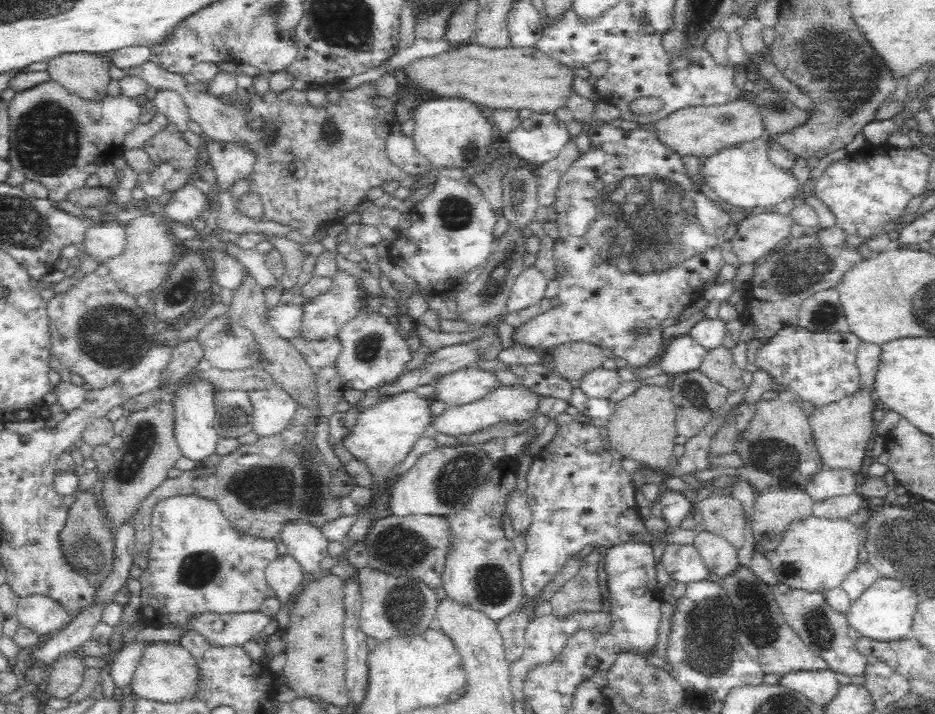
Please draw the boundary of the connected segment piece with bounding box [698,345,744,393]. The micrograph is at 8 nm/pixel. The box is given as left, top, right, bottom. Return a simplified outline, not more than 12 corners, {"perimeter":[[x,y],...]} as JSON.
{"perimeter":[[724,345],[708,351],[698,370],[733,393],[744,370]]}

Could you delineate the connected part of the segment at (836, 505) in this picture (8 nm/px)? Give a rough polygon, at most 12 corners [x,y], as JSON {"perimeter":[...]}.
{"perimeter":[[856,493],[813,502],[813,515],[849,519],[867,500]]}

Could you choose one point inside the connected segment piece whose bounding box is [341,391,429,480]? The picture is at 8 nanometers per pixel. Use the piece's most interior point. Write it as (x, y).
(383, 435)

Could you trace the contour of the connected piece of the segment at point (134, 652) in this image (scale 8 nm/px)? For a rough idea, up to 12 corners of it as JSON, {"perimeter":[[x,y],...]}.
{"perimeter":[[144,641],[123,645],[113,658],[116,693],[131,685]]}

